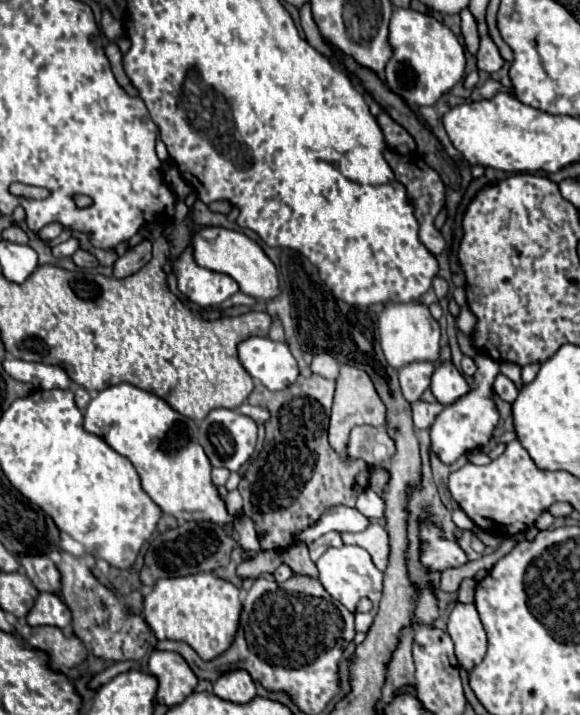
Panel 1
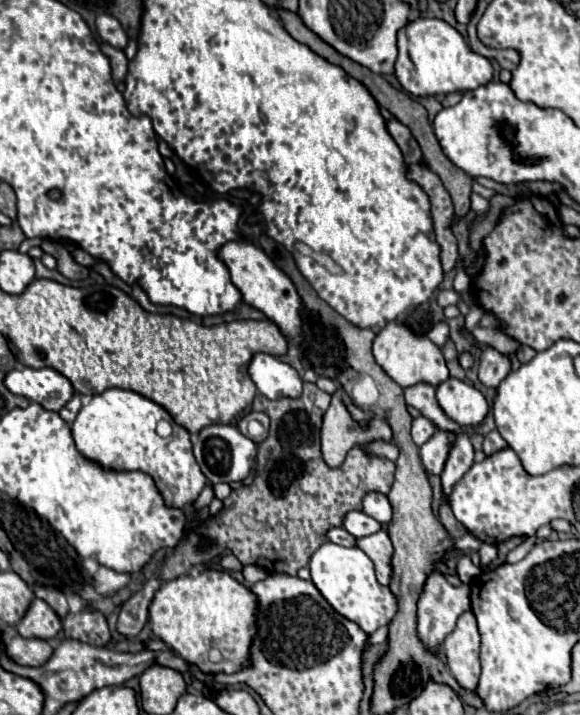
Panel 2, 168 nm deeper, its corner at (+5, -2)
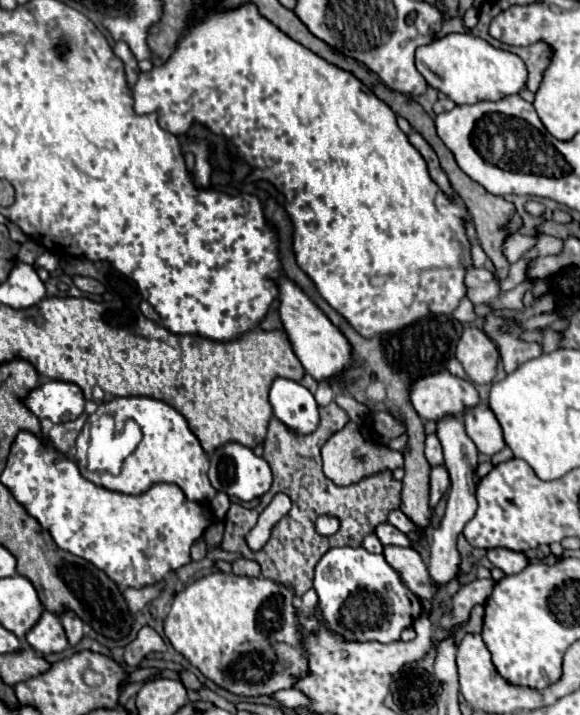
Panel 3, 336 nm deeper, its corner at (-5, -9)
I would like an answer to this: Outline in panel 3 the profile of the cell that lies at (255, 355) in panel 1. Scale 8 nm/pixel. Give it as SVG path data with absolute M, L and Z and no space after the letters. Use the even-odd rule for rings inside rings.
M276 378L270 390L270 404L274 418L298 436L306 436L318 426L318 404L314 396L294 380Z

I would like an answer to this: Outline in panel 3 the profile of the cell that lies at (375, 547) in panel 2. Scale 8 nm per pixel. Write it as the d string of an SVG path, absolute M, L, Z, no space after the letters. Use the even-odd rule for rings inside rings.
M386 546L384 556L388 564L402 576L404 584L422 600L432 600L438 592L438 586L432 582L428 574L428 566L422 556L414 548L402 546Z

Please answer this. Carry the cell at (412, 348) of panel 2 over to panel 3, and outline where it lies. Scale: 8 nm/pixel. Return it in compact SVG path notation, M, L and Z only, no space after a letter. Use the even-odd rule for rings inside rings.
M438 372L412 384L412 404L420 418L438 422L444 416L460 418L468 408L478 406L478 392L472 382Z

